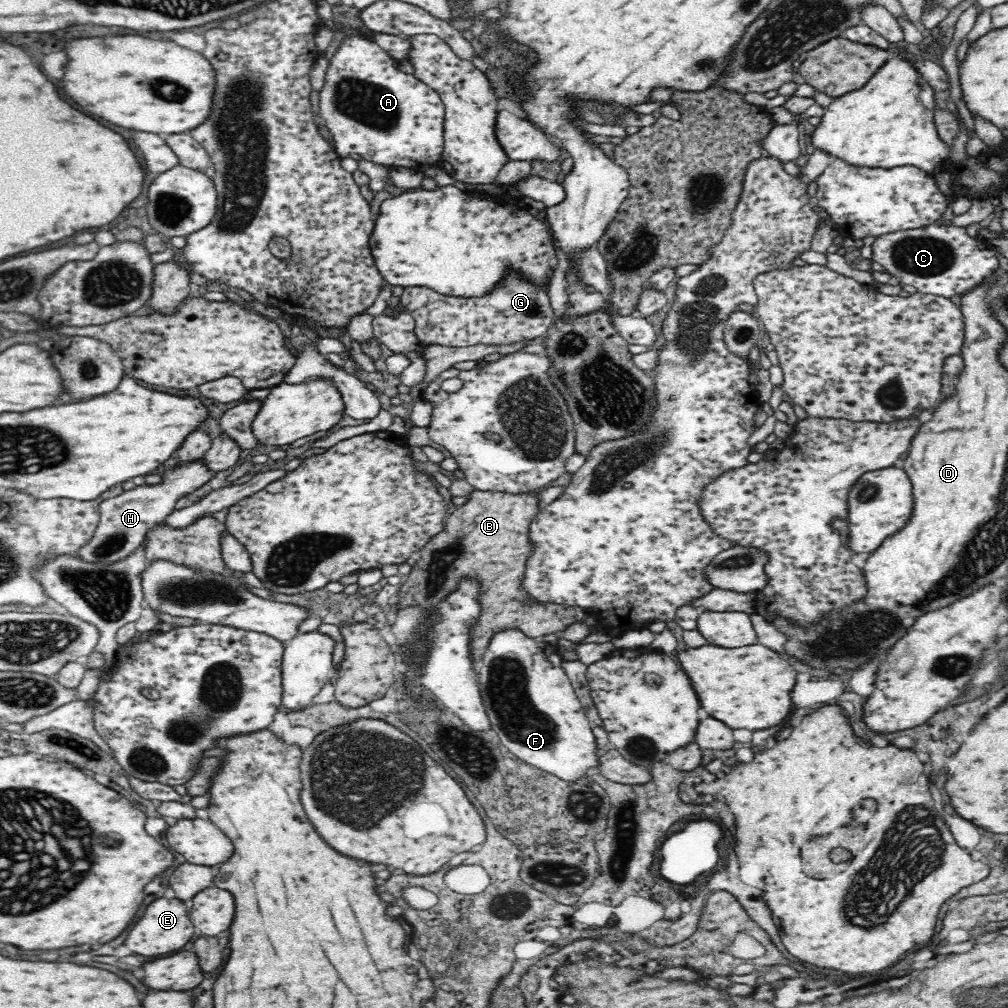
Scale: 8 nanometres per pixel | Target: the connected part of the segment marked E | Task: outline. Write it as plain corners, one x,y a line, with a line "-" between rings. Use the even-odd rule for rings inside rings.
158,898
150,906
146,906
142,918
130,930
126,946
134,954
142,954
142,956
158,956
158,954
174,952
192,940
194,926
188,916
189,910
179,898
-
150,940
156,940
156,942
150,942

